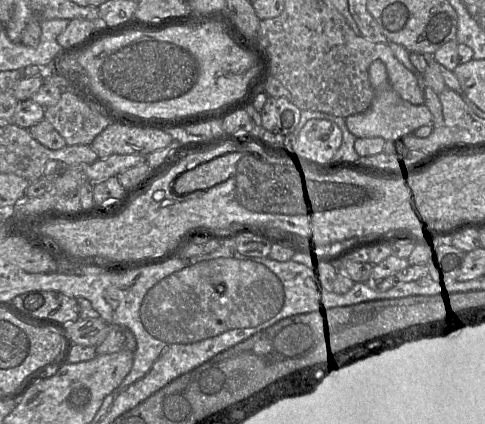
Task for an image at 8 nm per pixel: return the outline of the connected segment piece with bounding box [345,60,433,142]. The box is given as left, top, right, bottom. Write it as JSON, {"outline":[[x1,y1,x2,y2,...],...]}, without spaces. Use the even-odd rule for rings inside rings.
{"outline":[[381,60,372,62,368,73,370,83,374,89,374,98,371,106,360,114,351,115,345,118,348,131,356,138,382,137,385,140,392,142,404,139,406,135,413,134,418,128,433,123,432,114,425,104,411,104,402,99,392,88,386,66]]}

